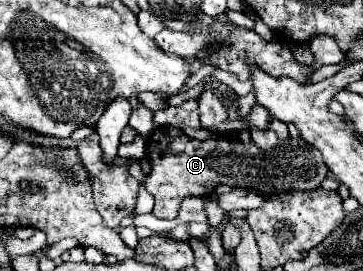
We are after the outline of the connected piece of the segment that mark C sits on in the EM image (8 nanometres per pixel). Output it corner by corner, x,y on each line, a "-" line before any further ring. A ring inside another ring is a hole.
159,126
147,136
147,158
153,166
153,170
145,180
145,188
155,198
153,214
157,218
165,218
165,220
173,220
177,216
183,198
213,194
215,186
221,182
231,188
249,188
249,190
257,190
261,194
273,194
273,192
287,192
287,190
315,190
331,174
327,170
327,164
323,162
323,156
319,154
319,150
315,150
311,144
303,142
303,138
287,138
287,142
283,142
281,146
277,146
273,150
261,150
253,140
241,142
231,136
219,136
219,138
209,138
209,140
189,138
175,126

